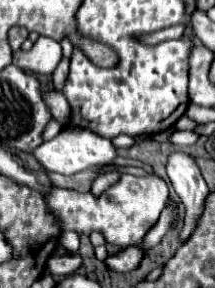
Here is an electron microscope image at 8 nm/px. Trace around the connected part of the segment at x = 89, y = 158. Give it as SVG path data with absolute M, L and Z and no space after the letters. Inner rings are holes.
M65 128L59 136L55 136L49 142L43 142L41 146L37 146L33 150L33 156L39 160L39 164L43 164L43 168L51 170L51 172L59 172L59 174L77 174L81 170L93 168L93 166L103 166L103 164L111 164L117 158L117 148L113 146L111 140L107 138L99 138L97 134L89 132L89 130L81 130L81 128Z

